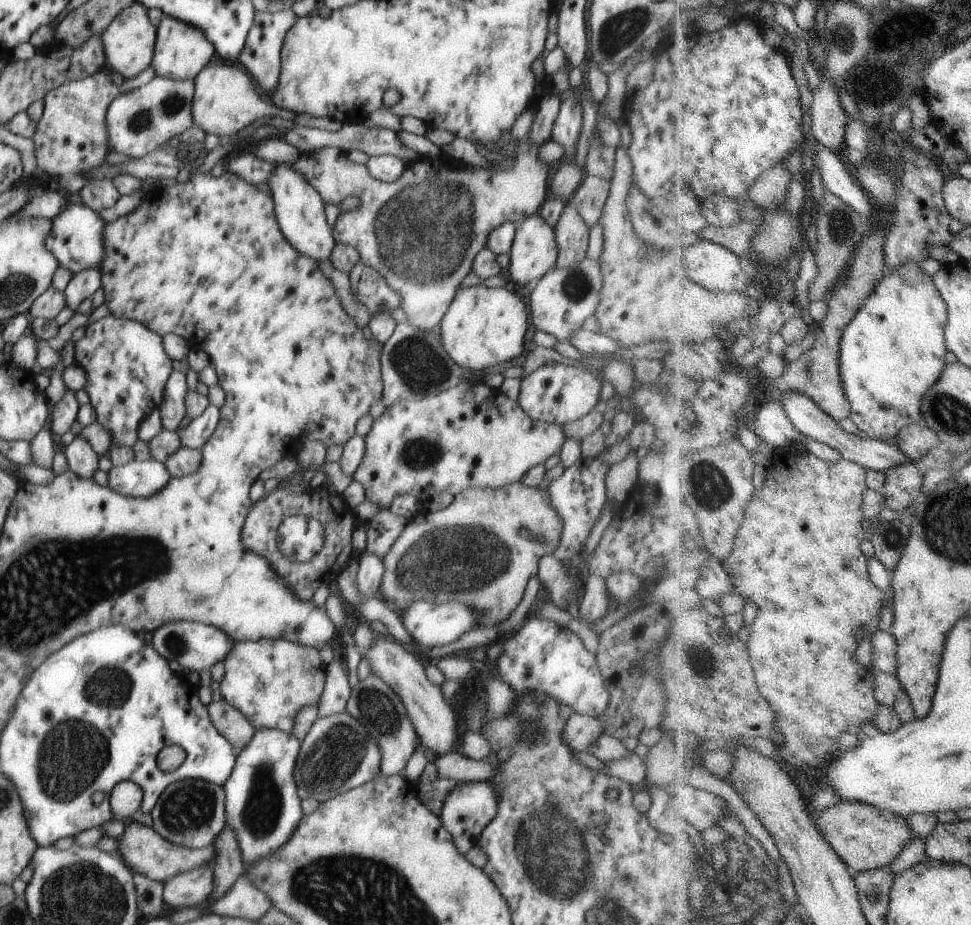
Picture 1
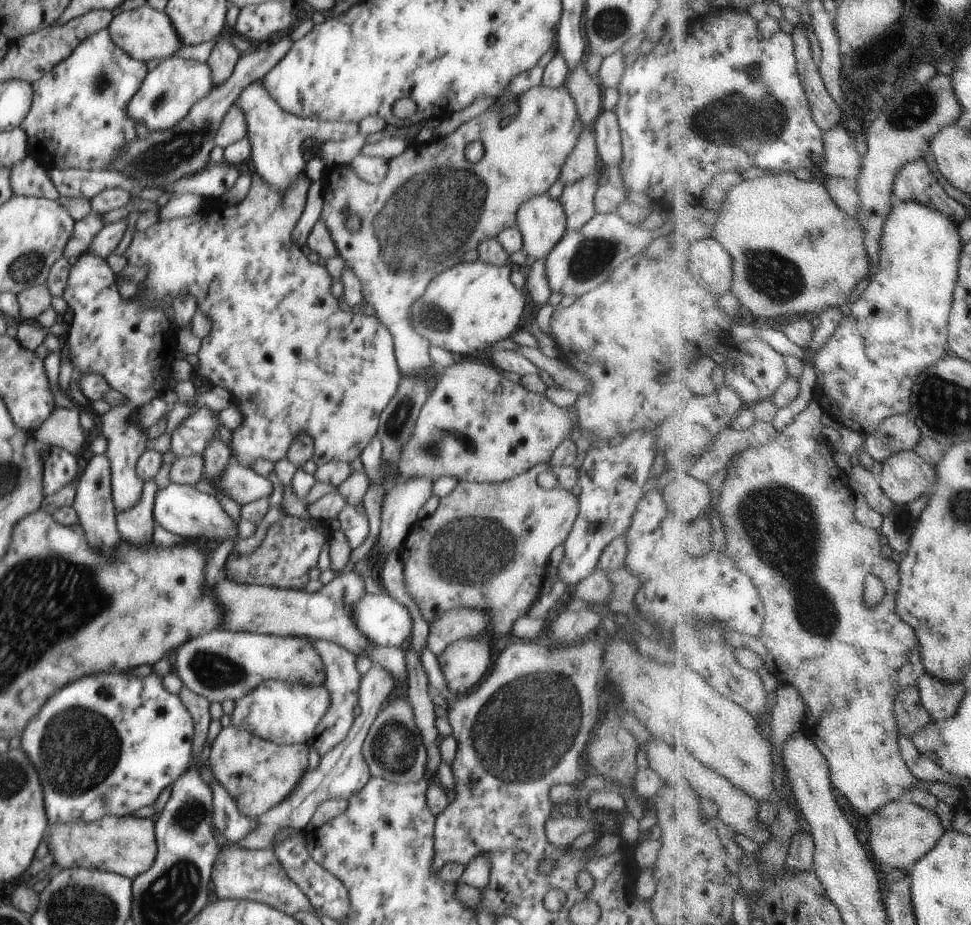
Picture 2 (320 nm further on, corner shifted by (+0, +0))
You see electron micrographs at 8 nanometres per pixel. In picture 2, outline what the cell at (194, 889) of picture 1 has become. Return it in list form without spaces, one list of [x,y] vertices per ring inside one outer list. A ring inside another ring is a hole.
[[[361,710],[361,714],[355,718],[348,738],[340,745],[334,746],[320,761],[316,770],[305,772],[293,793],[284,799],[278,806],[257,817],[257,828],[238,842],[240,846],[249,849],[272,849],[273,838],[286,827],[294,827],[298,830],[309,829],[309,822],[315,810],[318,810],[327,799],[349,799],[354,796],[363,786],[366,786],[371,777],[368,765],[362,754],[363,742],[366,742],[367,730],[377,716],[370,716],[370,710]]]

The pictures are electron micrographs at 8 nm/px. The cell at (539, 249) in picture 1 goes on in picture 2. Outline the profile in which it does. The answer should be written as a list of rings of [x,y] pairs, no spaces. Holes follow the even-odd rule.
[[[546,192],[525,200],[517,210],[517,227],[522,235],[523,249],[529,262],[546,258],[567,230],[567,216],[559,199],[554,200]]]

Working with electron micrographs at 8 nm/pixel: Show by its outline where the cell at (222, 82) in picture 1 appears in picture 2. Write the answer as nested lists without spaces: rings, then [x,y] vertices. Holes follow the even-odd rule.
[[[224,28],[220,35],[220,39],[216,41],[207,60],[215,87],[224,84],[227,78],[230,78],[238,59],[241,57],[238,55],[239,50],[230,41],[230,37],[235,35],[233,28]]]

